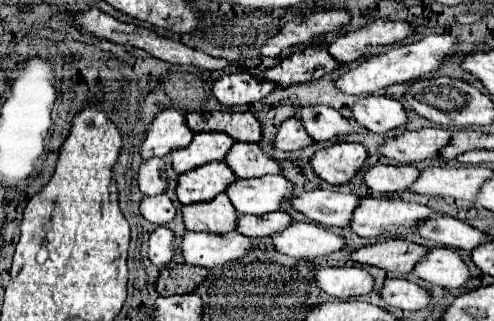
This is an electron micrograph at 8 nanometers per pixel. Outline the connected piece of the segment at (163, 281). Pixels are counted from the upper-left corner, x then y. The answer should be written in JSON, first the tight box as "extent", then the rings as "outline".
{"extent":[155,264,209,296],"outline":[[[173,264],[159,270],[159,278],[155,290],[159,296],[175,296],[175,294],[189,294],[199,286],[209,270],[199,266],[187,264]]]}

